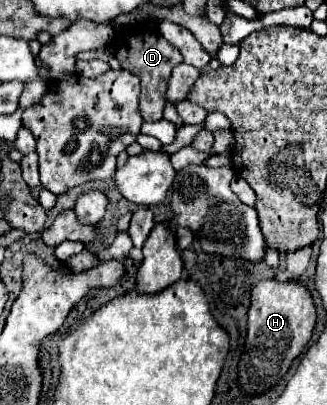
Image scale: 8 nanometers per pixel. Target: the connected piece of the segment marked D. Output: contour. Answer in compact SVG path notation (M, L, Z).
M136 36L121 37L113 39L115 50L115 58L119 60L119 64L127 70L131 70L133 74L137 74L141 78L141 94L139 94L139 114L143 116L145 122L157 122L163 118L163 108L165 108L165 88L167 88L167 80L169 80L169 72L183 62L181 52L170 44L162 36Z

